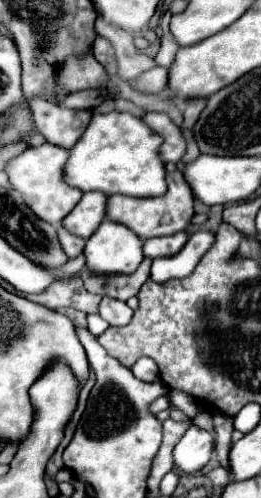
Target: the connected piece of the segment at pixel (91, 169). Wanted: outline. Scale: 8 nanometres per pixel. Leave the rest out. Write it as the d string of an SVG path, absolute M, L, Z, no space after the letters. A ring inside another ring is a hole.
M129 112L95 114L85 134L69 150L69 160L65 164L65 182L79 188L81 192L99 190L107 196L163 196L163 192L167 192L167 172L159 156L161 144L163 138L153 132L143 118L137 118Z

